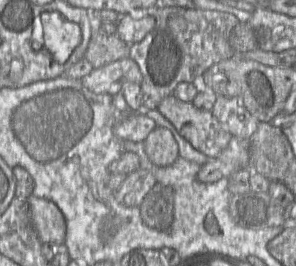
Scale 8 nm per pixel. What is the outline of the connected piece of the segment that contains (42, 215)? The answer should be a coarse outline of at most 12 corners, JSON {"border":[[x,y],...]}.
{"border":[[31,195],[33,227],[42,243],[62,245],[65,218],[57,205]]}

